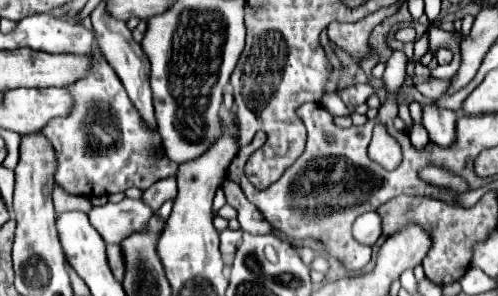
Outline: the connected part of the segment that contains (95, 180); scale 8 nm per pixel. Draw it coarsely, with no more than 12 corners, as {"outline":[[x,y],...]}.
{"outline":[[97,46],[43,134],[67,194],[175,176]]}

